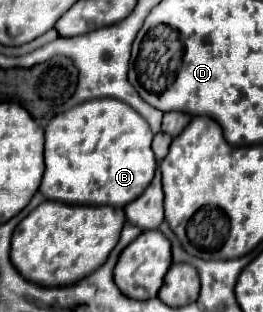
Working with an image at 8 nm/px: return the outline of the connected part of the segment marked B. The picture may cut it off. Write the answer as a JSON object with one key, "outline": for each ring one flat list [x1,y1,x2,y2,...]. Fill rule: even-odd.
{"outline":[[101,98,83,102,59,116,55,116,45,128,45,174,39,186,39,192,45,200,55,200,63,204,81,204,81,206,119,206,123,208,149,186,149,180,155,174,157,162,151,150,153,132,145,124,143,116,137,116,133,108,121,104,121,100]]}

